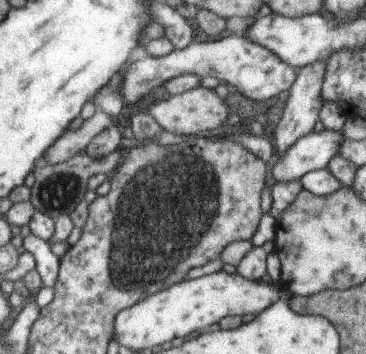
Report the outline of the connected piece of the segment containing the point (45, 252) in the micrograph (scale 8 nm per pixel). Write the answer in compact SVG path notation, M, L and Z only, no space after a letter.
M30 234L23 238L23 246L26 251L34 255L35 269L40 275L43 286L54 288L59 273L60 258L52 253L50 243Z

